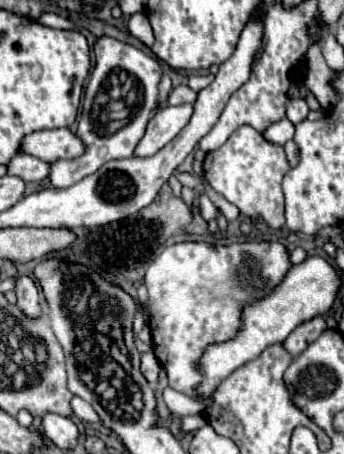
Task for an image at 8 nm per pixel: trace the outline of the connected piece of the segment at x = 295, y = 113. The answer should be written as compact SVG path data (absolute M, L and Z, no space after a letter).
M304 98L288 100L288 102L286 102L286 118L288 118L292 124L302 122L306 116L308 116L308 104L306 104Z

